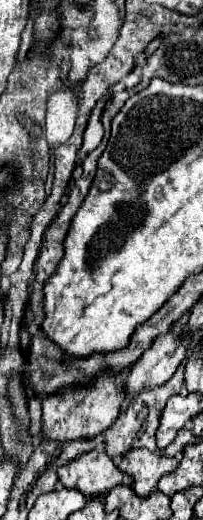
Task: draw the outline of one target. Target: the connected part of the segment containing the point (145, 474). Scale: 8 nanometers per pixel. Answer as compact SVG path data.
M146 449L126 451L118 465L122 473L128 473L134 479L132 489L136 491L138 497L146 497L152 491L156 491L160 477L170 473L174 467L178 467L178 461L174 457L156 455Z

